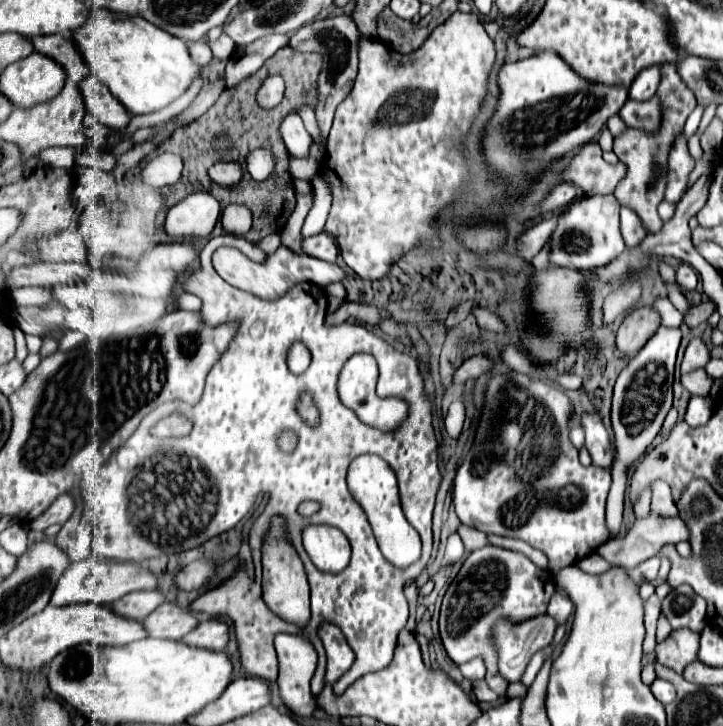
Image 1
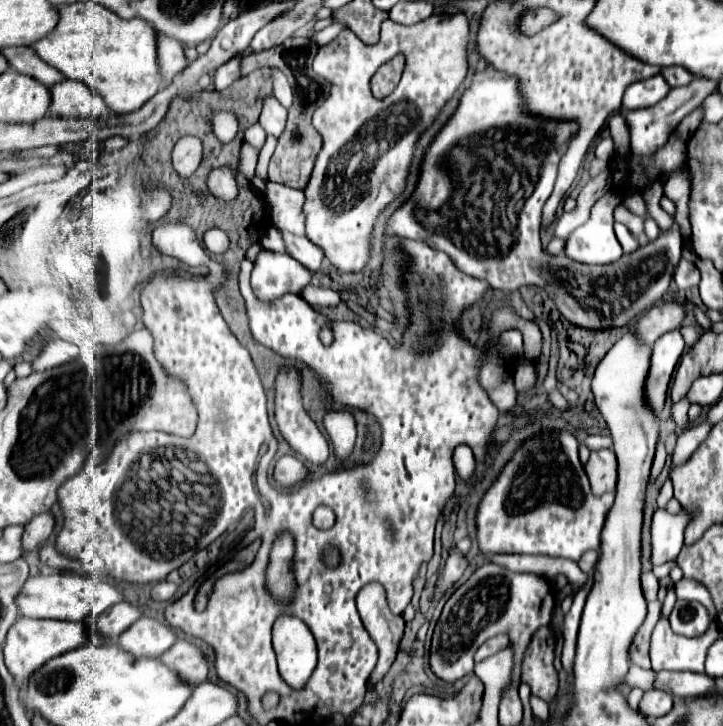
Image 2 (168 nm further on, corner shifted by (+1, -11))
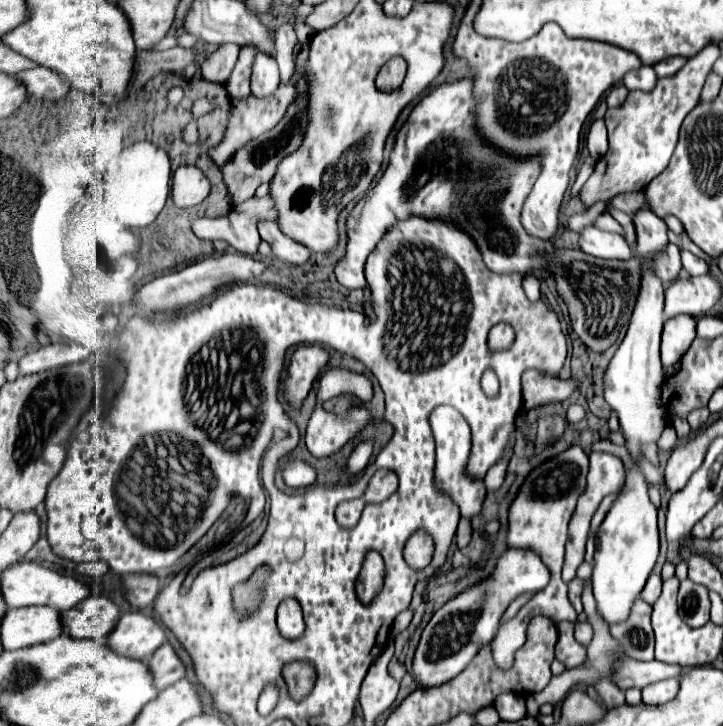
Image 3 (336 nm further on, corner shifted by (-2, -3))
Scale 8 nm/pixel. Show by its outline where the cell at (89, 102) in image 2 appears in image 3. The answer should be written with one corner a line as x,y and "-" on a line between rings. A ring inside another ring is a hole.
35,66
27,72
13,74
13,78
17,78
17,82
21,82
25,86
29,96
35,96
41,100
59,100
69,90
67,82
59,74
55,74
43,66

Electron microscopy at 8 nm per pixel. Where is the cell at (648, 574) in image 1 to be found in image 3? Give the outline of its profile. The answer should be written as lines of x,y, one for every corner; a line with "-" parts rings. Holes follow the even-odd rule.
651,574
649,580
647,580
647,584
645,584
645,588
643,588
643,592
641,592
641,598
647,604
653,604
659,598
659,594
661,594
661,576

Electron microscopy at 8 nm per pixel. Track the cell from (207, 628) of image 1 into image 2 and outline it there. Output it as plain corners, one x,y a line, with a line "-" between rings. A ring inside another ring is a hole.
178,640
168,652
160,656
160,660
194,684
208,680
208,660
202,648
190,640

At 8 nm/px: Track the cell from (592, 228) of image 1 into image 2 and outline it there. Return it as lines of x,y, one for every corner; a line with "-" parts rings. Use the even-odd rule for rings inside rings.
614,190
602,196
590,214
590,220
576,228
566,240
566,256
582,264
612,264
622,256
622,246
614,234
612,212
620,204

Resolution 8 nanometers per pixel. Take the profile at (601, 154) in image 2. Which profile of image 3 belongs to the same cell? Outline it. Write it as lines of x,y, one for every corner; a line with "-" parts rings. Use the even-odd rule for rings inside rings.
593,120
587,132
587,148
593,160
601,158
607,152
607,128
603,120

